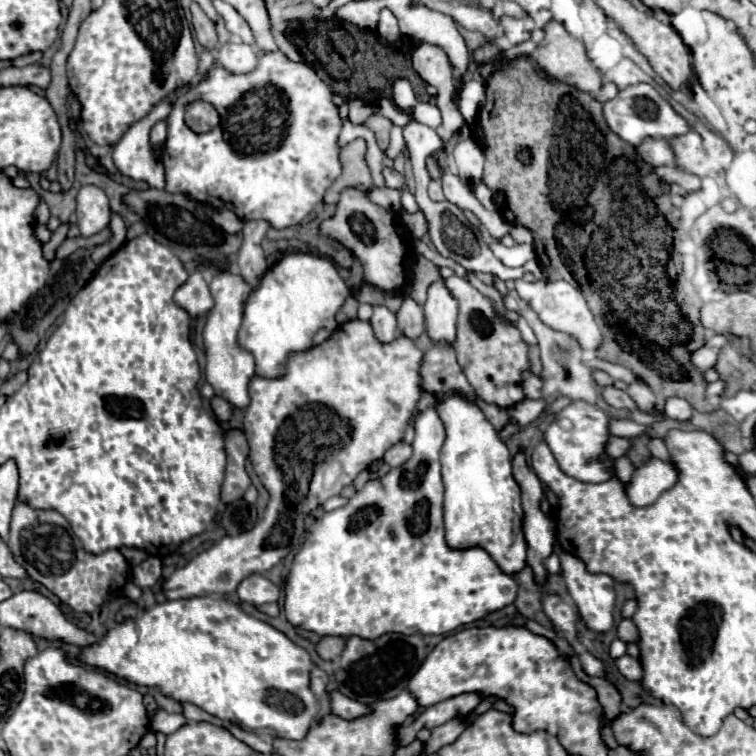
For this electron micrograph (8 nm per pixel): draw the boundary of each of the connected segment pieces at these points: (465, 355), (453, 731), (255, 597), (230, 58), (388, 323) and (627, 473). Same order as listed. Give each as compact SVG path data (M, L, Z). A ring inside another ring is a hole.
M452 276L446 280L450 292L458 298L458 336L454 342L458 364L462 366L468 382L474 392L488 404L496 404L500 408L510 408L524 400L522 392L522 374L530 370L528 350L530 346L522 340L520 330L508 322L502 314L498 314L494 302L480 294L466 278Z
M458 718L458 720L450 720L450 722L446 722L446 724L434 728L430 740L426 742L426 750L424 750L424 754L436 752L438 748L442 748L442 746L446 746L446 744L452 744L468 724L470 724L470 720L466 720L466 718Z
M252 574L238 584L236 594L238 594L240 602L260 606L266 602L278 602L280 588L274 582L270 582L268 578L260 576L260 574Z
M226 42L218 50L218 64L234 74L252 72L258 64L258 50L244 42Z
M374 306L374 316L370 318L374 334L382 342L390 342L396 336L396 316L386 306Z
M622 456L622 458L618 458L616 476L618 476L618 480L624 484L624 488L628 488L630 480L632 480L632 472L634 472L634 468L632 468L632 464L630 464L630 458L628 458L628 456Z

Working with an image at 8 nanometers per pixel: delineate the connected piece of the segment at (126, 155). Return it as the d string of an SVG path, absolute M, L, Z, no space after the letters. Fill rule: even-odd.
M174 96L164 98L146 118L136 122L122 140L114 146L114 164L116 168L134 180L144 180L148 186L162 190L164 188L164 168L158 156L150 146L150 128L166 118L174 106Z

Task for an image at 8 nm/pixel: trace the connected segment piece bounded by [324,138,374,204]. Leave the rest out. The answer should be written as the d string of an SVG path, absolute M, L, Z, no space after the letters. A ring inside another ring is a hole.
M356 138L354 142L346 144L340 152L342 156L342 176L338 176L338 180L326 190L324 202L326 204L336 204L340 198L340 192L346 186L356 186L362 188L364 192L372 190L374 182L370 176L370 168L366 164L366 140Z

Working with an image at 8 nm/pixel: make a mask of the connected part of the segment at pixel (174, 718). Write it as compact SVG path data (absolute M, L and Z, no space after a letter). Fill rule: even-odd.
M158 708L152 718L150 718L150 724L152 724L152 730L154 732L162 732L162 734L170 734L170 732L176 732L182 724L186 724L188 720L182 716L182 714L170 714L162 708Z

